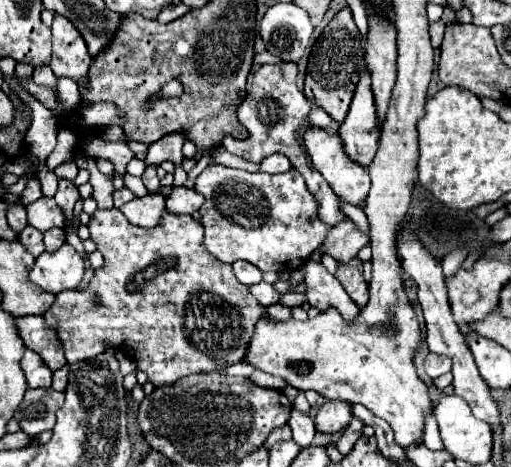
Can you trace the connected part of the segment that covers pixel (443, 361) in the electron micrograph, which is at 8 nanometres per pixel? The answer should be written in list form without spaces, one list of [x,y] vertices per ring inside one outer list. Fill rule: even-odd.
[[[433,353],[427,355],[427,359],[425,359],[425,373],[431,379],[435,379],[435,377],[447,373],[447,371],[449,371],[449,357],[445,357],[445,355],[433,355]]]

